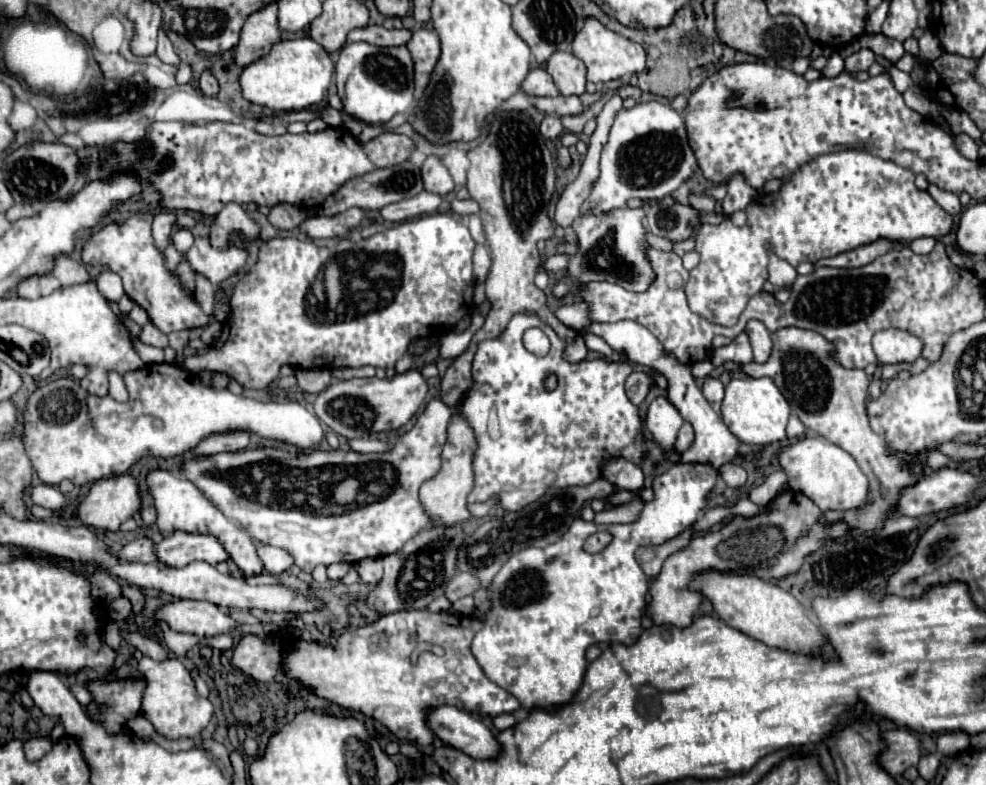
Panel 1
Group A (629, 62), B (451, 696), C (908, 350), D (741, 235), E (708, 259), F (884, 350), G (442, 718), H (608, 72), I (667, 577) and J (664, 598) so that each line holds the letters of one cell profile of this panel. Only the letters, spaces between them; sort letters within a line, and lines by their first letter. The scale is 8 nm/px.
A H
B
C F
D E
G
I J

